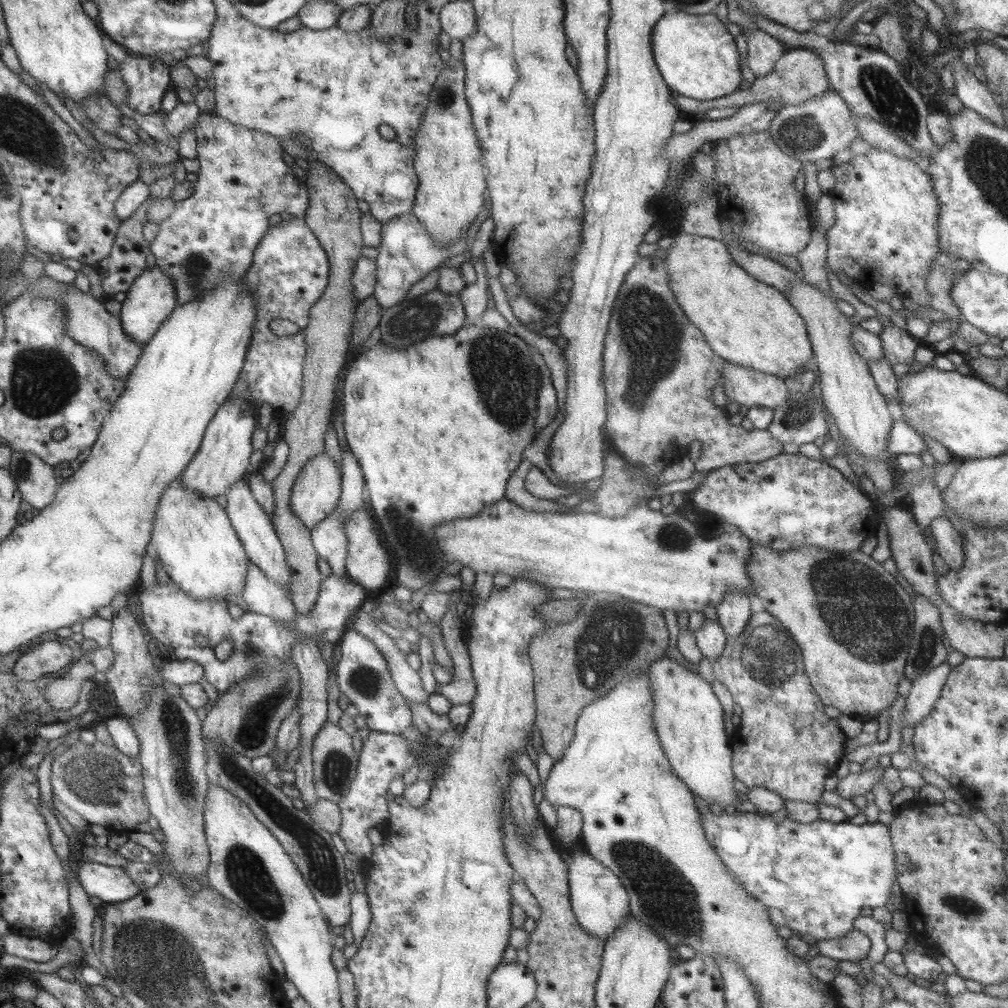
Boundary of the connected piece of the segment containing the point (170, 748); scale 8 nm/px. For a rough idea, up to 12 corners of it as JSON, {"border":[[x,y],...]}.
{"border":[[149,692],[129,721],[145,797],[177,871],[210,864],[203,721]]}

